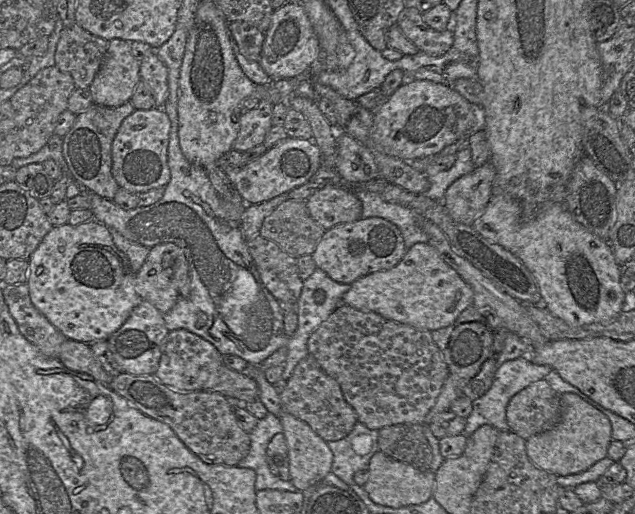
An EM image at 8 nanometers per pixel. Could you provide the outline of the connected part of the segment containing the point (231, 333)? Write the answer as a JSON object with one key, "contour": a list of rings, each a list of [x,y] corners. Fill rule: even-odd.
{"contour":[[[220,259],[218,260],[218,265],[214,264],[214,267],[204,269],[202,282],[197,298],[191,286],[190,296],[187,298],[180,296],[173,308],[163,314],[166,328],[169,332],[177,329],[186,329],[212,343],[223,356],[235,355],[246,360],[248,364],[255,366],[261,364],[279,348],[286,347],[288,354],[284,362],[284,370],[281,378],[274,385],[278,394],[286,386],[296,365],[301,359],[309,355],[307,347],[309,337],[342,304],[343,295],[351,287],[350,284],[334,281],[323,270],[317,267],[311,276],[303,281],[301,294],[297,301],[297,328],[292,336],[287,336],[284,331],[284,315],[280,309],[280,305],[262,283],[253,260],[249,268],[244,264],[239,265],[231,260],[225,261]],[[318,290],[323,290],[326,294],[325,301],[321,304],[317,304],[314,300],[314,293]]]}

